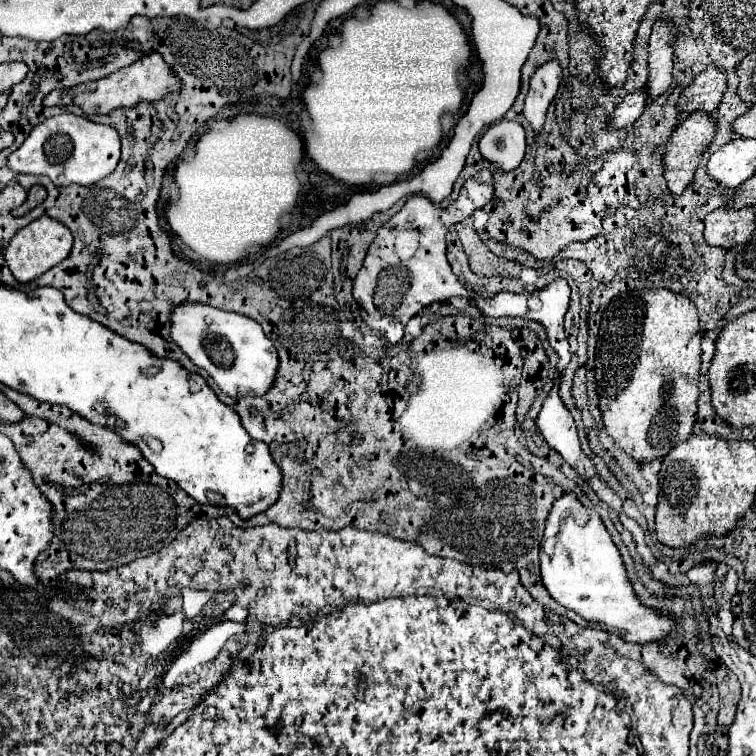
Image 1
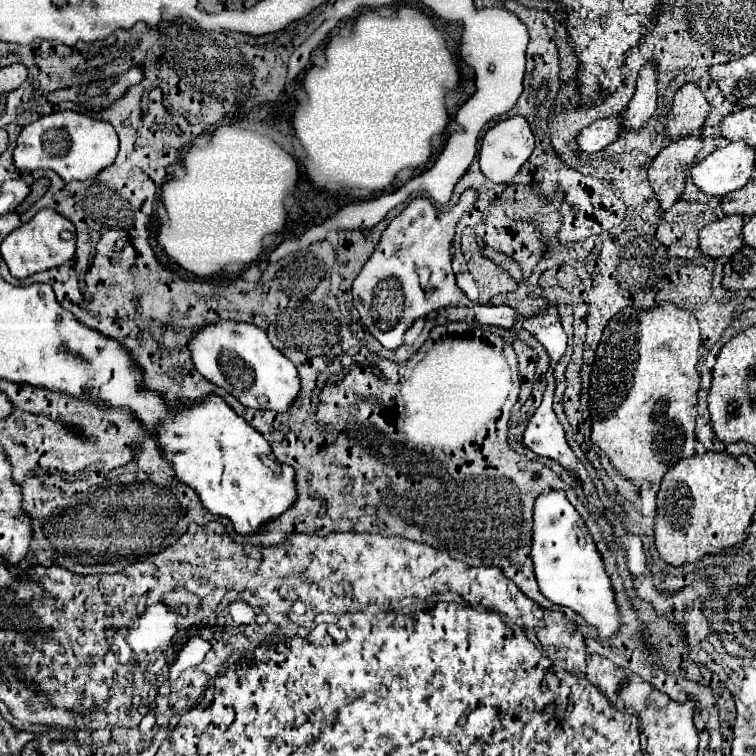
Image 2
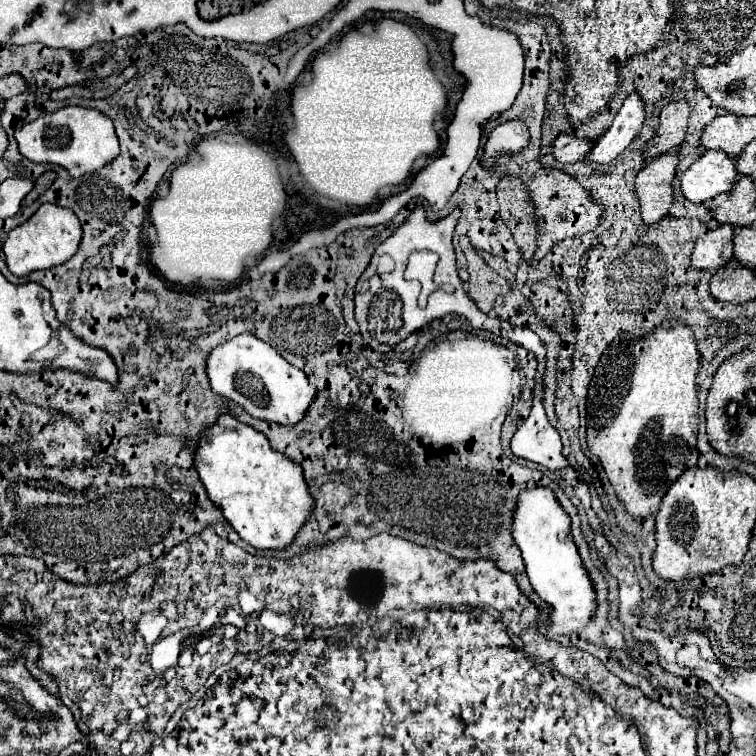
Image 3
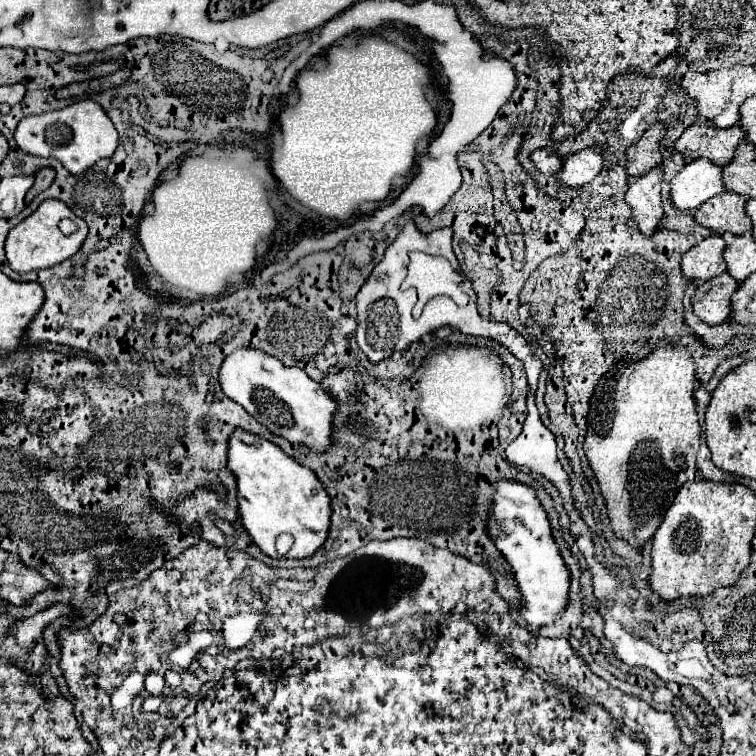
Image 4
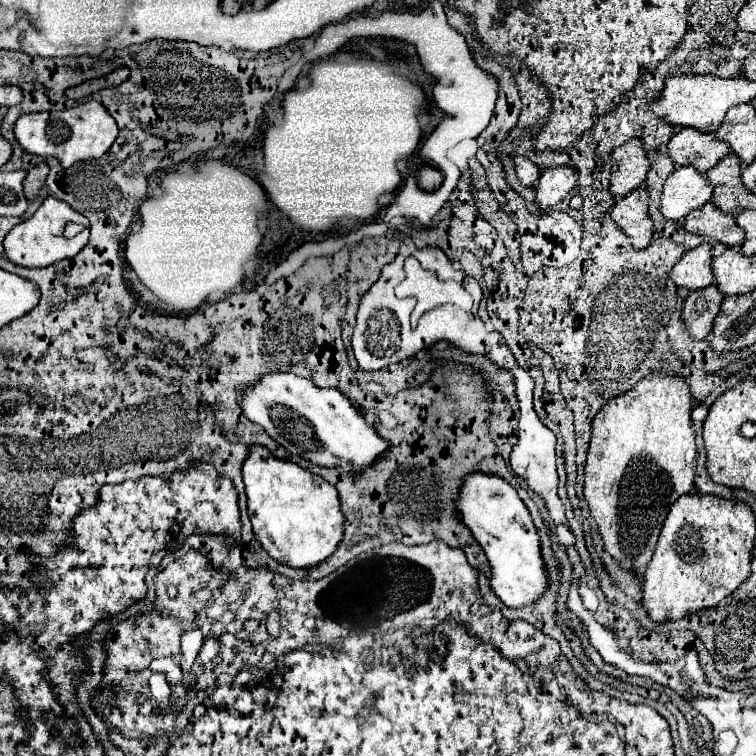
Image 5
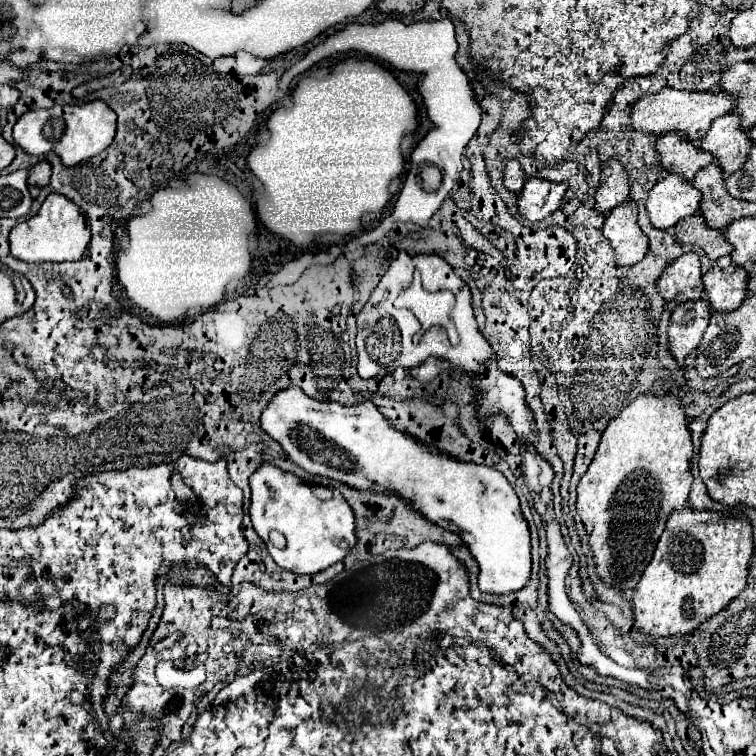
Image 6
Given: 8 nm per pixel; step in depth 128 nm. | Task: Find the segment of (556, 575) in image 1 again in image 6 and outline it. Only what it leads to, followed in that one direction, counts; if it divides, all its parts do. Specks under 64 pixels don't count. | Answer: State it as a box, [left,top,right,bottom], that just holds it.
[262,386,532,594]

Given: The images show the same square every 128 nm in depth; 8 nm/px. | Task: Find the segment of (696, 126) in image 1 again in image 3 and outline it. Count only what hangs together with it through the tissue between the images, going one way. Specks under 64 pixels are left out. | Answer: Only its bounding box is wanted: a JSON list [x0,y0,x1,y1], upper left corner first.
[634,150,678,224]

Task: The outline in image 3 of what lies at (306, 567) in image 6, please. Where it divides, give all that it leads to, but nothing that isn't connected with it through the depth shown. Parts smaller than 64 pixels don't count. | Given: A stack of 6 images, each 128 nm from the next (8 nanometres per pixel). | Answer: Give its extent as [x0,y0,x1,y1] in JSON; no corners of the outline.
[196,414,314,550]

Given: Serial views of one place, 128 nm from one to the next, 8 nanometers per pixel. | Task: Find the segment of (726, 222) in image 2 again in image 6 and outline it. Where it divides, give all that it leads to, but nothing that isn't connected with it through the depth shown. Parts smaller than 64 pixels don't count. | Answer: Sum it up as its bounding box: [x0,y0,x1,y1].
[656,252,704,302]

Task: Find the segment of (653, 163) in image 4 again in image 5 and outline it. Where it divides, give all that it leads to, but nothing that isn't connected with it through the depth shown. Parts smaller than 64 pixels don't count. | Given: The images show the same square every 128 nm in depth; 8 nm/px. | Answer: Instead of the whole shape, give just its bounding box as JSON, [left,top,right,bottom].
[610,138,648,196]

